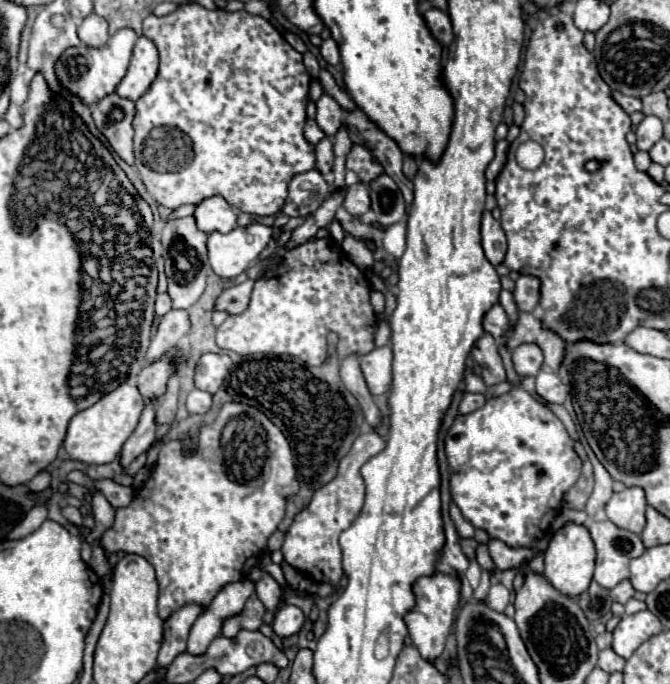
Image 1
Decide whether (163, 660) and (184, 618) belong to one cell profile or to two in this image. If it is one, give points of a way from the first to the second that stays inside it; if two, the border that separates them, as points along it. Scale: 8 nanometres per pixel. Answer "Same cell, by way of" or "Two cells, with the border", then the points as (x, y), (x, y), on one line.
Same cell, by way of (169, 639)

